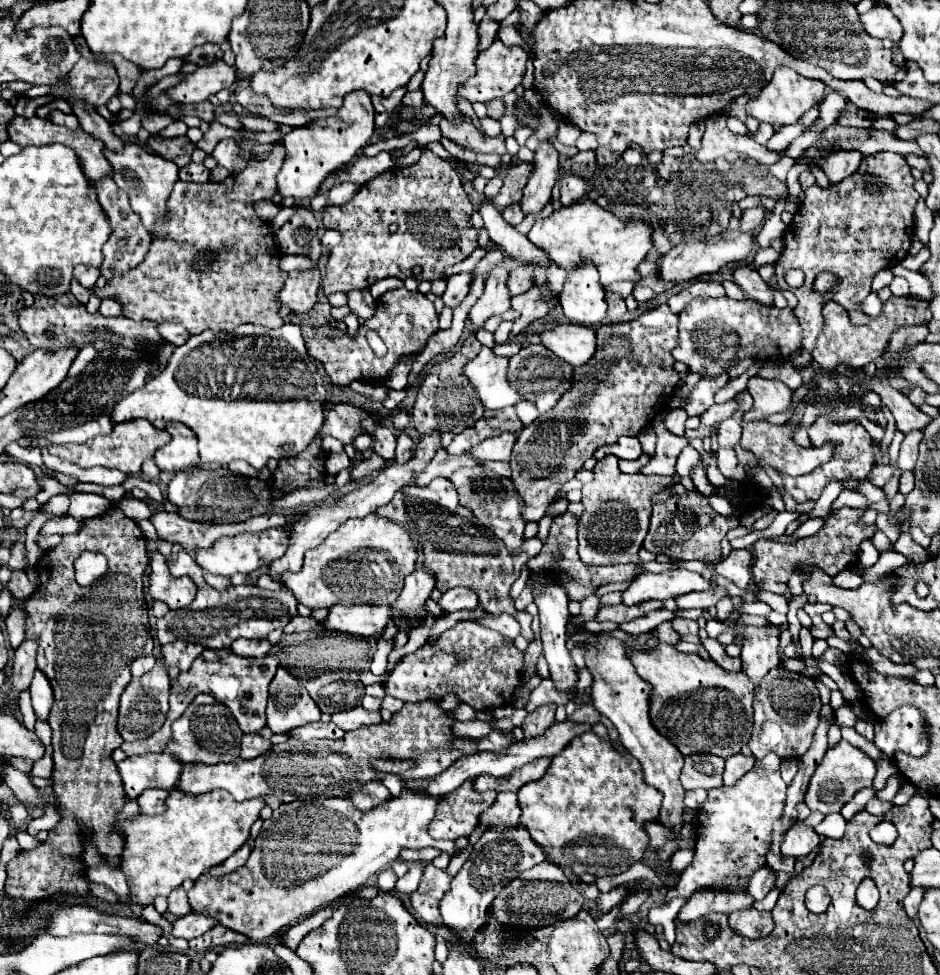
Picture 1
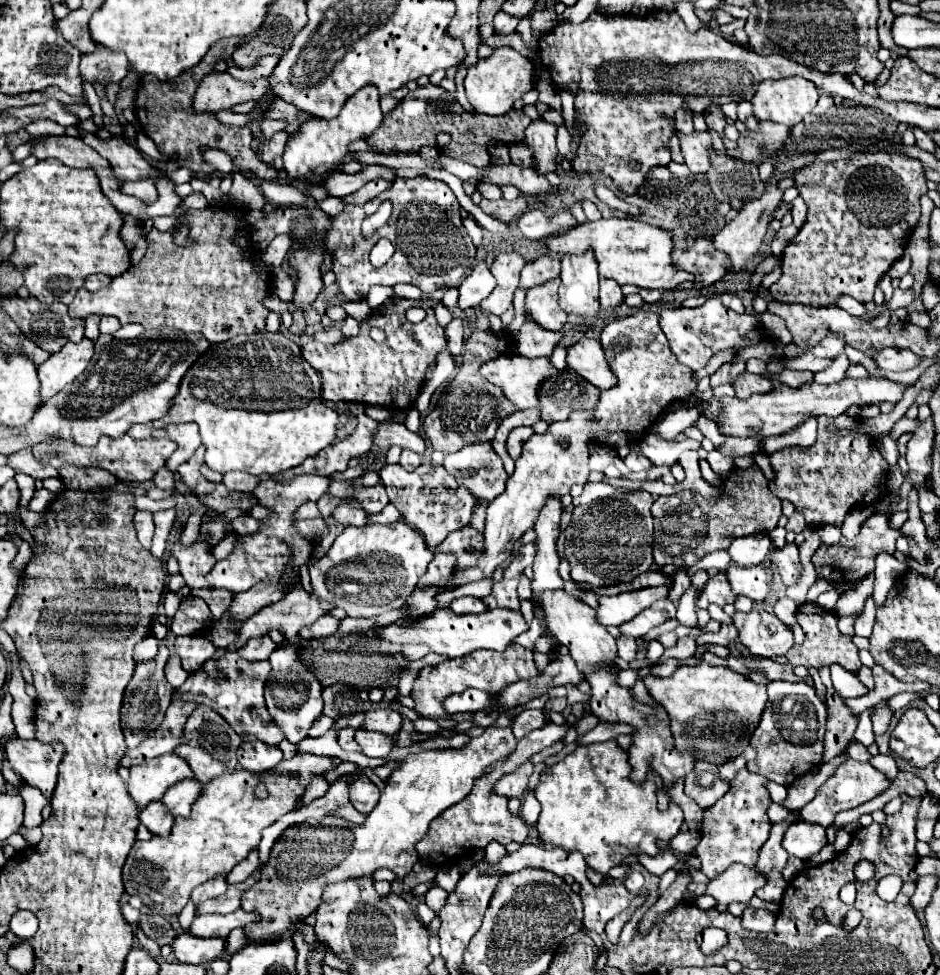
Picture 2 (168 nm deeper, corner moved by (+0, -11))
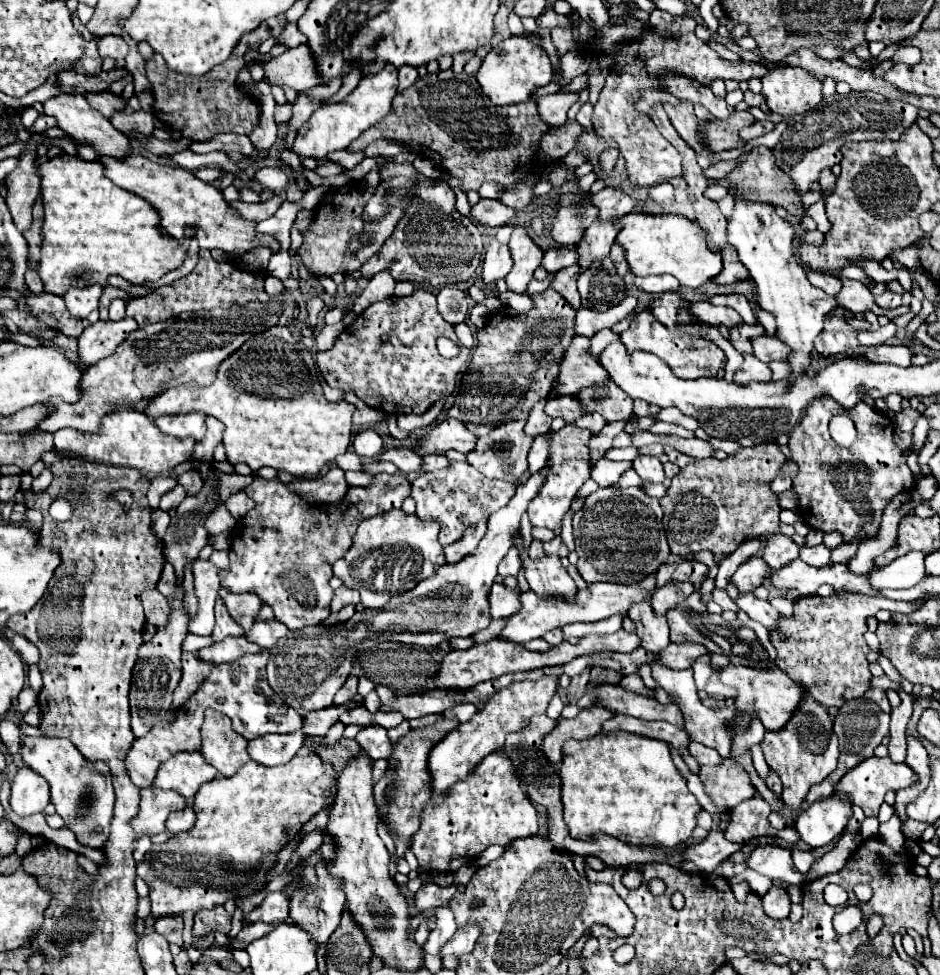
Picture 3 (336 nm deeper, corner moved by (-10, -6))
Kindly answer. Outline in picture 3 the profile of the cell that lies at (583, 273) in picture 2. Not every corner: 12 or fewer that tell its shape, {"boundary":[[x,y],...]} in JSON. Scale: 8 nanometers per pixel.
{"boundary":[[595,221],[579,243],[579,265],[587,269],[609,255],[619,233],[611,221]]}

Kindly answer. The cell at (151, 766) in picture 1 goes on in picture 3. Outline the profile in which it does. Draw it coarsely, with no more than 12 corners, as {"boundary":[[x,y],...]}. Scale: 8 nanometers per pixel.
{"boundary":[[171,755],[153,787],[173,789],[187,801],[219,771],[203,755]]}

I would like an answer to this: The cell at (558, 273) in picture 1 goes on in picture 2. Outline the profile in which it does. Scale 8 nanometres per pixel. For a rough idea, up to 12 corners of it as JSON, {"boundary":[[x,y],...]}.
{"boundary":[[541,256],[521,270],[529,290],[559,278],[557,256]]}

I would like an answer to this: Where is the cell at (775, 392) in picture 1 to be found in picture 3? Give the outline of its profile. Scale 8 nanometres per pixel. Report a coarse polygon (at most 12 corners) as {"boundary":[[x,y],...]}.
{"boundary":[[747,355],[735,383],[771,381],[771,369]]}

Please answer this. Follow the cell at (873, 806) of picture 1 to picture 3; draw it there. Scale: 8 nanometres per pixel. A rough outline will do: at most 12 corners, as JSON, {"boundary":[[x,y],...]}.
{"boundary":[[865,817],[859,833],[865,839],[877,837],[877,817]]}

